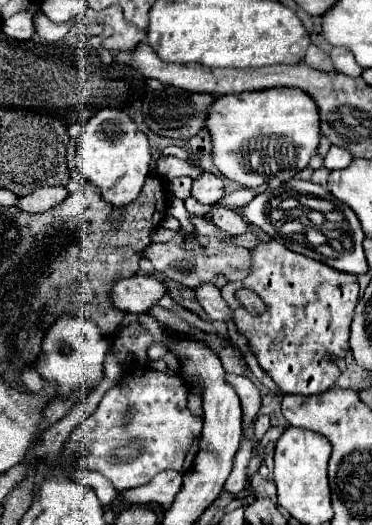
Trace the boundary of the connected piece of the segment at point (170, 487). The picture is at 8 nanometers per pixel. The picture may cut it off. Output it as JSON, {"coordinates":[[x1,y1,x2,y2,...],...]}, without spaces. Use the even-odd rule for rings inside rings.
{"coordinates":[[166,469,152,477,146,485,140,485,138,489,122,491,118,499,128,505,148,505,148,503,160,503,164,507,170,507,176,493,182,487,182,473]]}

